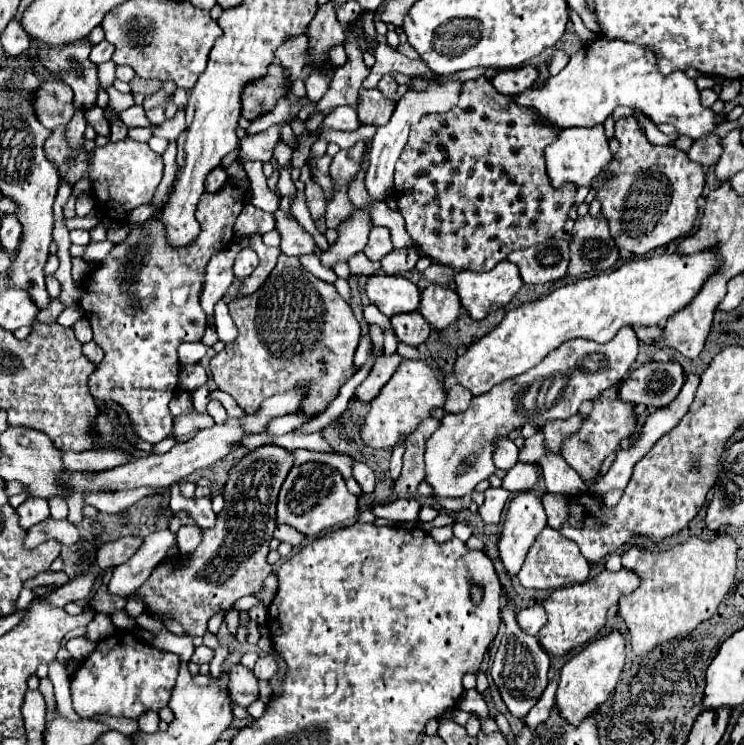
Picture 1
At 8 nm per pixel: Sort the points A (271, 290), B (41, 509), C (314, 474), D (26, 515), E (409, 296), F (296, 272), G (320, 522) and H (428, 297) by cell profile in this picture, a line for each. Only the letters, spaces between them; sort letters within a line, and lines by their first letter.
A F
B D
C G
E
H

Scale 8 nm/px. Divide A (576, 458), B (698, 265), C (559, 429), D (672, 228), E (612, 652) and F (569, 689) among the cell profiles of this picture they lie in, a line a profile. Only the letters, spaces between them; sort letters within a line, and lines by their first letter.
A
B
C
D
E F

